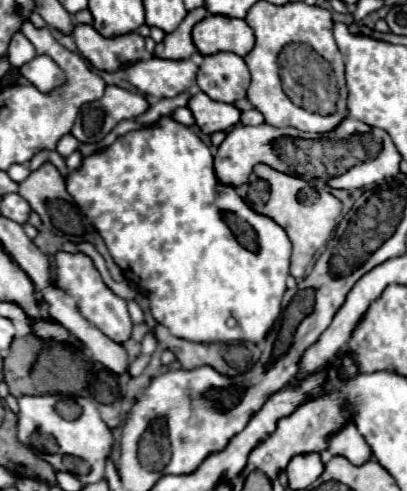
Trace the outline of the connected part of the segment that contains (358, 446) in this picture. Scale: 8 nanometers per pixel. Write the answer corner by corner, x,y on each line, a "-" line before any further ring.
348,423
340,433
336,433
336,435
330,437
328,453
330,453
330,457
342,455
352,465
364,465
366,461
370,461
372,449
368,447
366,439
358,433
356,425
354,423

